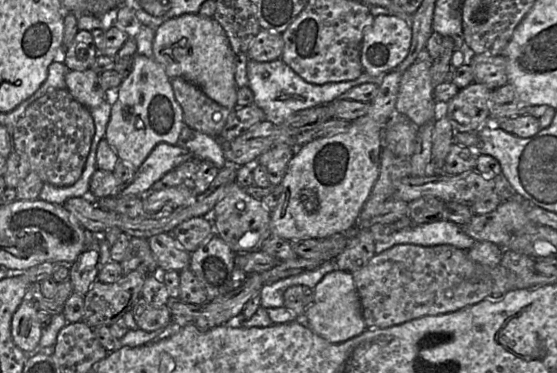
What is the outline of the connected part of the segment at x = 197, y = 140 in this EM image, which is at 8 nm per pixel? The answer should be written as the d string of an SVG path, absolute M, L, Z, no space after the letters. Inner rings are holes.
M185 123L176 145L188 150L193 159L213 162L219 170L227 164L221 142L217 138L196 131Z

